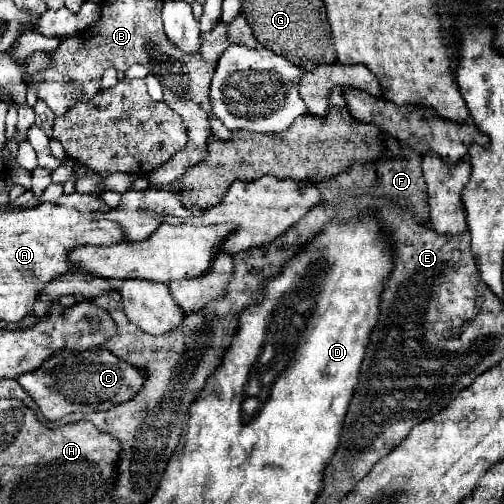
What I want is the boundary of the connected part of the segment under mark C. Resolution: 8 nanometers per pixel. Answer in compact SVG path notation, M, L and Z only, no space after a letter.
M107 349L95 351L57 351L49 357L41 369L21 375L19 385L35 399L41 413L49 421L59 421L61 417L83 411L107 411L115 405L121 405L133 399L145 383L145 371L129 365L127 361L119 359L117 355L109 353Z

